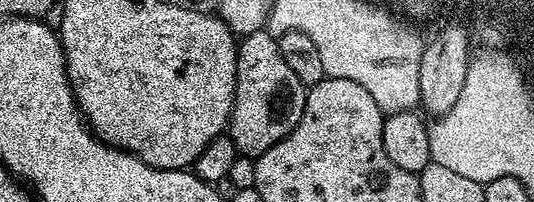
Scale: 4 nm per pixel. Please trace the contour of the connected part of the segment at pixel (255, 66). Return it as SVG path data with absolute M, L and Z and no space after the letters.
M265 28L245 34L238 41L236 91L228 126L228 136L234 140L239 154L257 158L258 154L268 151L268 147L288 136L296 123L300 123L306 90L307 86L296 79L296 71L284 63L277 37L267 33Z

